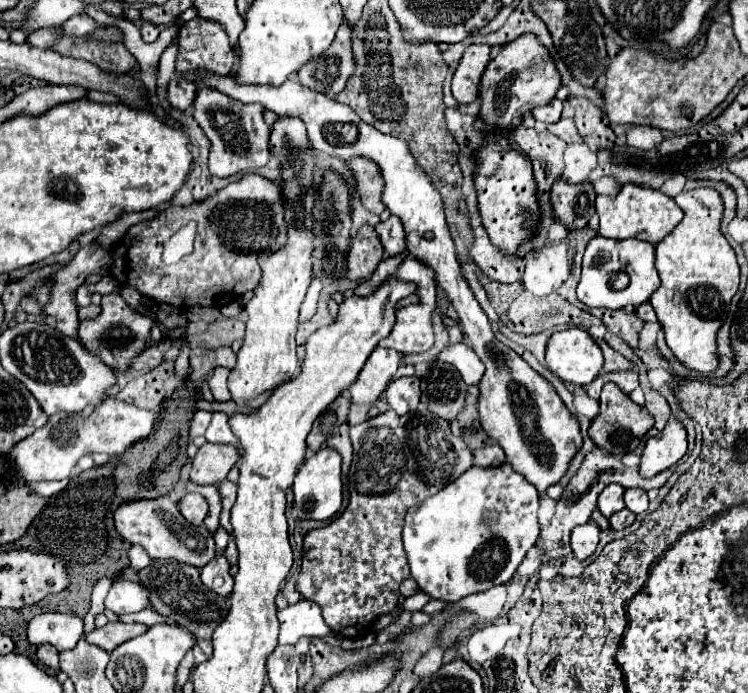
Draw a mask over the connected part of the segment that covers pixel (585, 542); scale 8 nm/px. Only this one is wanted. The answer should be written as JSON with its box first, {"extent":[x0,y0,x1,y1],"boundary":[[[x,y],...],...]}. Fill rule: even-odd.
{"extent":[570,521,600,559],"boundary":[[[588,521],[588,523],[572,529],[570,545],[572,545],[572,553],[576,559],[588,559],[596,551],[598,533],[600,533],[600,529],[594,521]]]}

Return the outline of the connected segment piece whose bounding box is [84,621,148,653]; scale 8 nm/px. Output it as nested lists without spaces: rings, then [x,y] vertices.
[[[108,621],[104,627],[96,627],[92,629],[90,633],[84,635],[84,639],[96,647],[102,647],[104,651],[114,651],[120,643],[132,639],[132,637],[138,637],[146,631],[148,627],[146,625],[140,625],[140,623],[112,623]]]

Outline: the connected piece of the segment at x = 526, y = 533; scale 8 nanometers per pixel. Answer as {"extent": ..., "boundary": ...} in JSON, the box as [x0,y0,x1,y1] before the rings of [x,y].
{"extent":[402,463,540,603],"boundary":[[[502,463],[498,467],[472,465],[442,491],[408,509],[402,537],[412,577],[432,599],[442,599],[448,603],[510,581],[516,567],[522,563],[528,549],[540,535],[536,521],[538,505],[540,503],[536,487],[532,487],[532,483],[528,483],[524,475],[512,471],[510,463]]]}

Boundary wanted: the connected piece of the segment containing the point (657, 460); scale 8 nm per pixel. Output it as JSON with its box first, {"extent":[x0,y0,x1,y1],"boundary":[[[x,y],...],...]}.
{"extent":[640,419,686,477],"boundary":[[[672,419],[666,423],[662,433],[650,437],[642,451],[640,477],[654,477],[664,469],[676,465],[686,453],[686,429],[680,421]]]}

